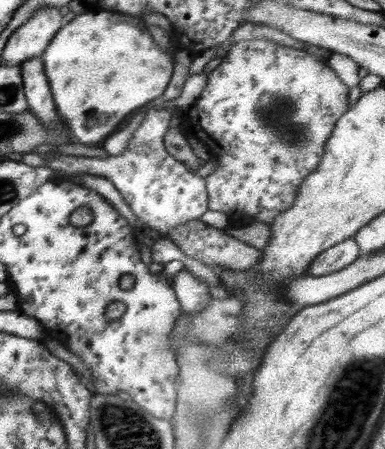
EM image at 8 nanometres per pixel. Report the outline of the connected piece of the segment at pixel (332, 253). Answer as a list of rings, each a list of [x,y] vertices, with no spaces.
[[[354,237],[348,238],[319,254],[313,264],[308,267],[308,274],[325,276],[337,272],[356,262],[357,257],[359,257],[359,245],[355,242]]]

